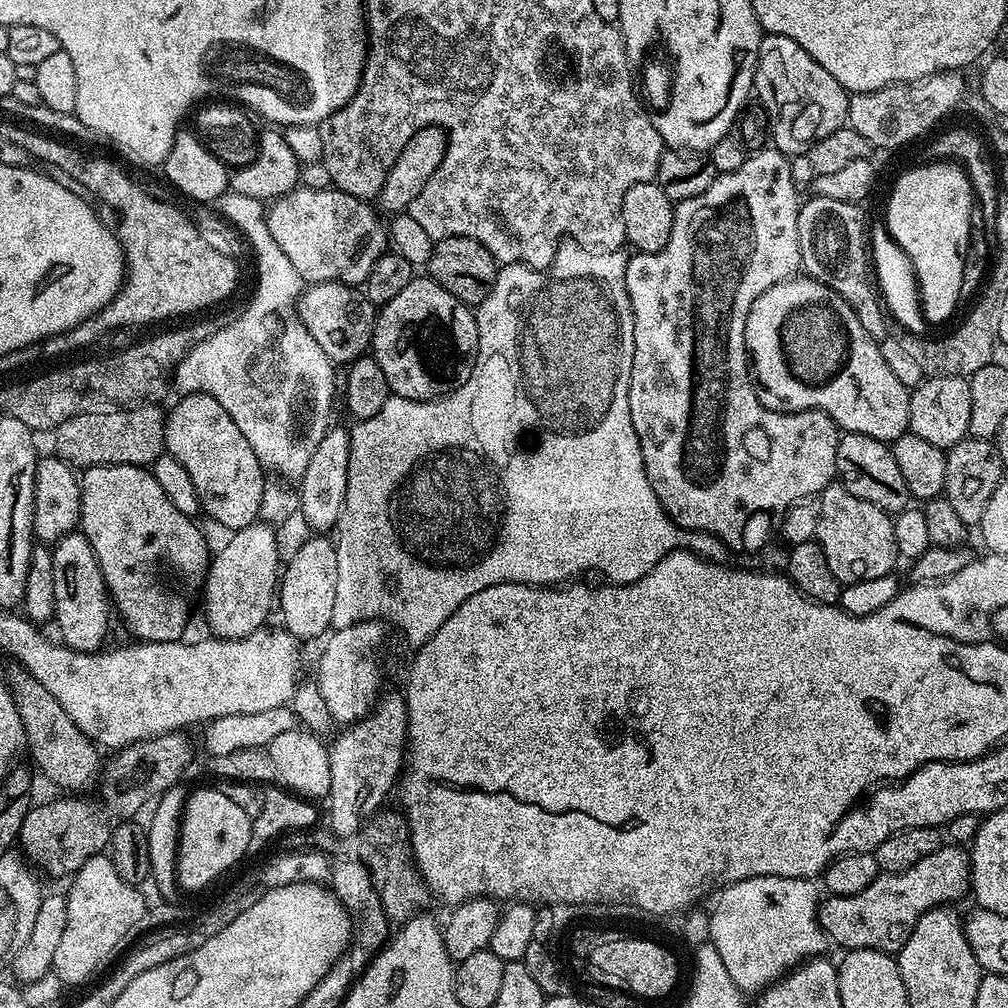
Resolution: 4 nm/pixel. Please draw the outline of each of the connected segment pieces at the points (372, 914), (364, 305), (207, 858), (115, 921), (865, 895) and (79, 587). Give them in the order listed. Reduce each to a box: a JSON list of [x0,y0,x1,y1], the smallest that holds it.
[[328,860,392,984],[298,282,377,366],[176,787,252,892],[52,854,145,986],[820,846,972,954],[51,530,110,653]]

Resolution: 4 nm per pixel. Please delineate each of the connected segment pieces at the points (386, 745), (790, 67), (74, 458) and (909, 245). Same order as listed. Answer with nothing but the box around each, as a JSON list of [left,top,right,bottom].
[[326,691,408,836],[754,35,849,158],[54,403,166,470],[888,162,974,325]]

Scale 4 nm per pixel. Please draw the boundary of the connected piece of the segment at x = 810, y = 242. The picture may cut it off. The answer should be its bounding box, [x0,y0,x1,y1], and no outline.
[798,196,890,342]

